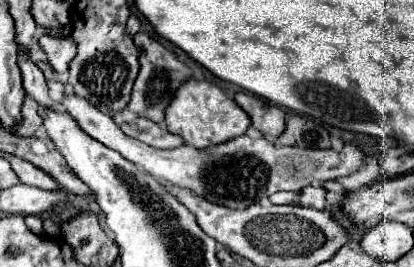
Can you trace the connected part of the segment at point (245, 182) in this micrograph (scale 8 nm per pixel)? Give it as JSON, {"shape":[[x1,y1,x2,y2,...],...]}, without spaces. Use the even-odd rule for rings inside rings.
{"shape":[[65,93,63,95,63,109,75,117,79,127,93,137,95,141,103,143,109,149,119,151,127,161,143,167,147,173,161,177,165,181,171,181,175,185,187,187,193,193,199,193,207,197,209,201,215,201,225,207,243,209,261,197,269,197,277,191,299,191,307,185,323,185,325,181,333,181,345,175,351,175,359,171,365,163,365,153,353,145,345,143,341,151,335,149,311,149,311,147,277,147,265,137,251,139,247,135,235,137,227,143,207,147,207,149,193,149,193,147,177,147,177,149,155,149,149,147,133,137,127,137,115,121,109,117,109,113,99,111,93,107,87,99]]}

